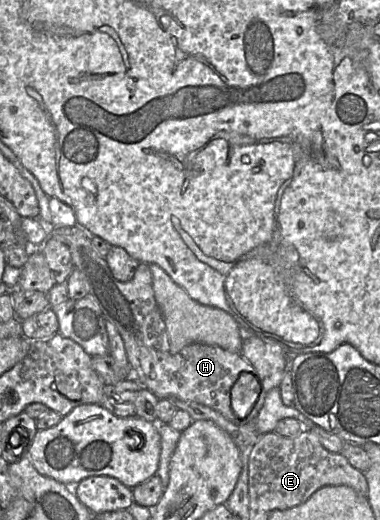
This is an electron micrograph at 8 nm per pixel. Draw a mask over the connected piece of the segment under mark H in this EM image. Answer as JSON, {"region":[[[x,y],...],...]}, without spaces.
{"region":[[[76,223],[74,226],[52,226],[49,235],[49,237],[55,238],[68,246],[74,267],[80,270],[87,279],[89,284],[88,295],[91,295],[97,302],[105,320],[111,321],[118,329],[125,344],[128,360],[135,372],[136,380],[159,399],[176,397],[185,401],[193,401],[218,411],[227,420],[237,425],[245,424],[251,420],[256,421],[256,417],[265,403],[267,391],[261,390],[253,410],[244,419],[238,418],[231,406],[231,389],[238,378],[243,373],[250,373],[258,377],[253,365],[241,353],[227,351],[219,346],[204,343],[192,343],[185,346],[178,353],[171,354],[169,335],[163,314],[155,299],[153,276],[149,264],[140,262],[133,279],[128,282],[119,281],[113,276],[106,259],[101,257],[93,247],[91,243],[92,236],[95,235],[79,223]]]}

